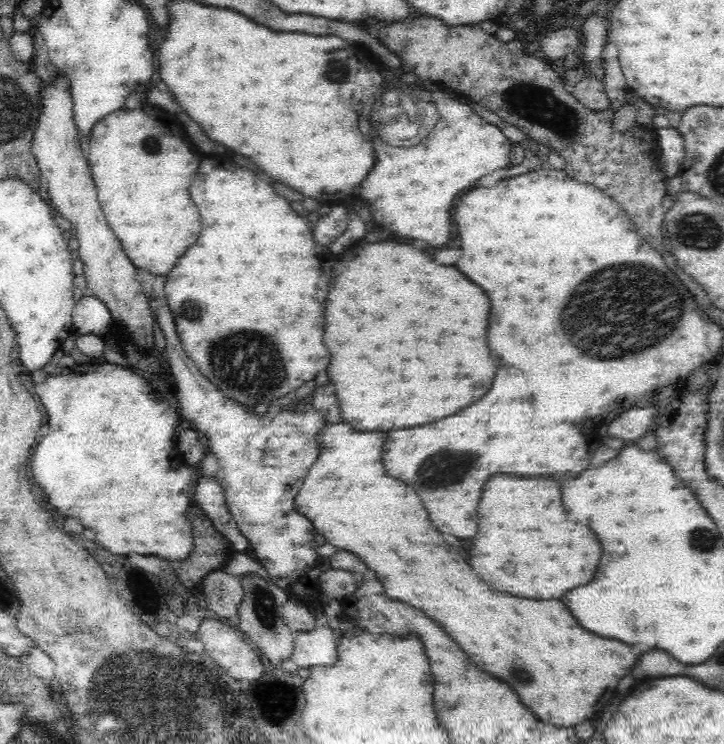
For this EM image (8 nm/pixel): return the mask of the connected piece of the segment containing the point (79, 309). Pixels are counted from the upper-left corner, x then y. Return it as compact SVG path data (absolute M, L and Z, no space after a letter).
M91 293L75 303L72 322L78 334L96 335L101 338L112 326L110 309Z

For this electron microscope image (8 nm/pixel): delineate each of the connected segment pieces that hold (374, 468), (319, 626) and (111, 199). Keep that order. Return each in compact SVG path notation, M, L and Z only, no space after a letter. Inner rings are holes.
M329 420L326 421L317 432L318 436L318 458L314 460L314 464L310 466L306 473L305 481L302 483L302 488L299 488L298 494L295 498L294 506L302 516L306 516L312 524L314 524L314 530L318 534L322 534L326 538L327 542L334 545L337 549L348 550L352 554L356 554L366 566L368 570L376 572L378 580L384 584L386 588L386 596L390 596L392 600L400 600L400 602L406 602L418 610L424 610L430 618L434 618L436 622L440 622L440 626L452 636L454 642L458 642L462 646L464 652L468 652L472 656L474 652L474 664L490 674L494 674L496 678L502 678L506 680L520 696L522 704L532 708L536 712L536 716L548 724L556 724L556 726L570 726L570 724L578 724L590 716L594 716L596 712L600 712L606 702L614 696L616 692L616 680L620 680L622 676L630 674L634 664L636 664L636 656L632 652L632 648L628 644L622 644L618 640L606 640L606 638L600 638L600 636L594 636L592 632L586 632L578 620L574 620L572 612L566 608L566 604L562 600L524 600L524 598L514 598L514 596L508 596L504 592L498 592L498 590L492 590L458 554L452 546L448 546L444 542L444 536L442 532L438 532L436 524L428 518L428 512L422 504L422 500L418 498L418 494L404 486L404 484L398 484L394 478L386 476L385 465L382 464L382 449L384 449L384 442L386 442L386 432L356 432L354 428L350 428L350 424L340 421L339 423L332 423ZM530 680L570 680L570 682L530 682Z
M322 609L315 612L316 624L309 631L296 632L291 655L299 667L331 665L337 659L337 643Z
M143 105L135 109L124 106L98 120L87 138L88 164L98 189L98 200L108 219L108 224L114 230L115 236L122 241L124 251L136 268L156 276L167 276L170 268L174 268L174 264L190 248L190 244L196 242L202 230L200 214L188 194L190 180L198 168L198 158L190 150L190 144L182 138L184 130L174 120L176 120L174 116L166 116L156 108L150 108L148 112Z

